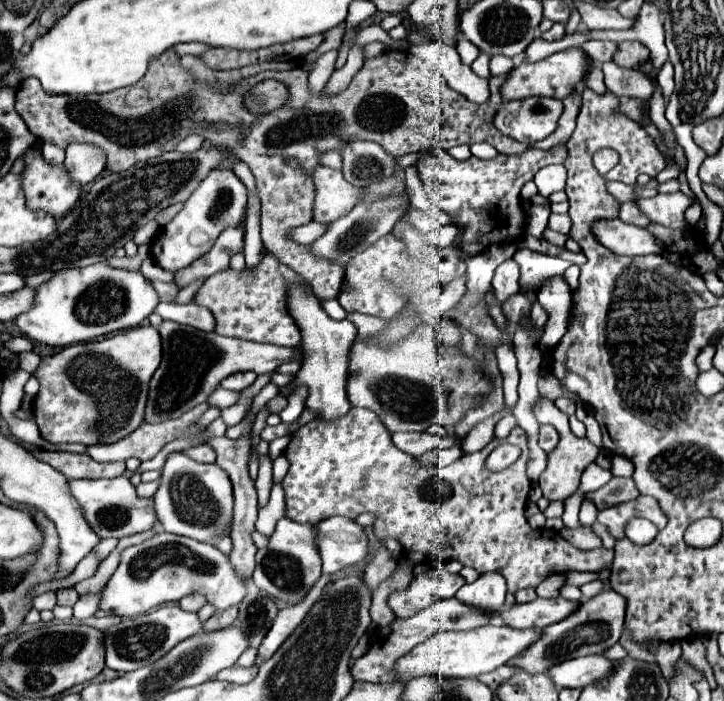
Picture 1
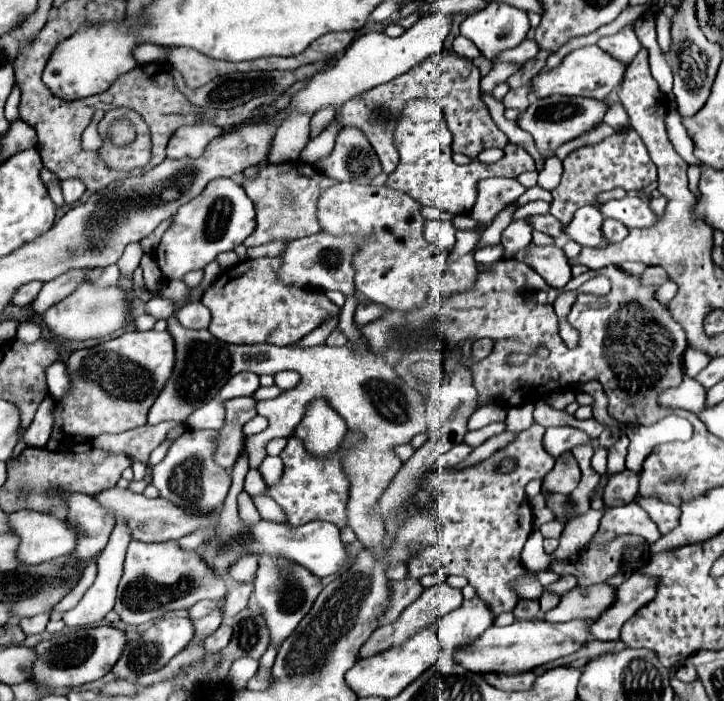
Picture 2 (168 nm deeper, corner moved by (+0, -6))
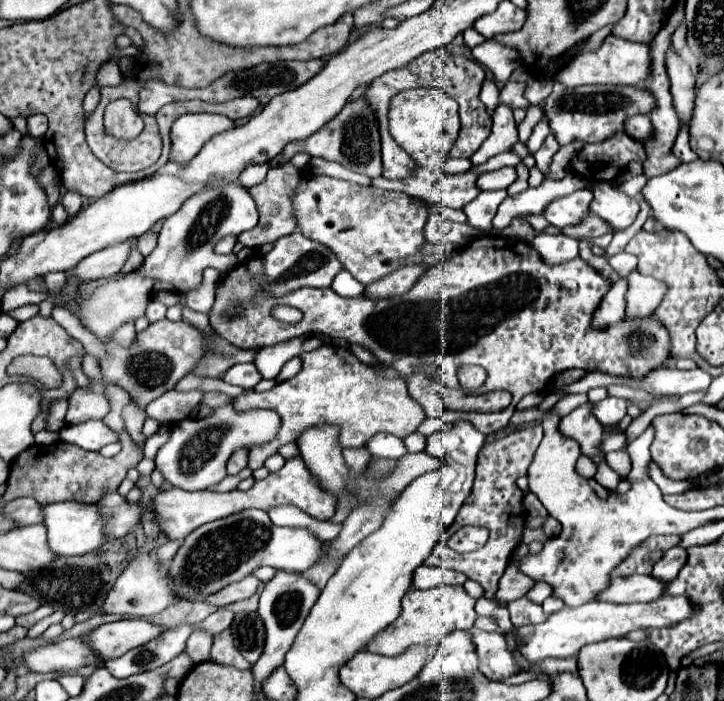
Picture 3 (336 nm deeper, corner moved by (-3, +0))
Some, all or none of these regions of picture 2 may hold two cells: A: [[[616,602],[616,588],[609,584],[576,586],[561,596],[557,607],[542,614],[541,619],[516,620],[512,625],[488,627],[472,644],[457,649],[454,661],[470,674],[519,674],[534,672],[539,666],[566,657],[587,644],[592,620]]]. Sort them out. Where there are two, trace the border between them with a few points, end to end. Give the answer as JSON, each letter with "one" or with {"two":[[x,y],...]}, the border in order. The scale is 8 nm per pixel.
{"A":{"two":[[540,619],[548,621],[592,619]]}}

